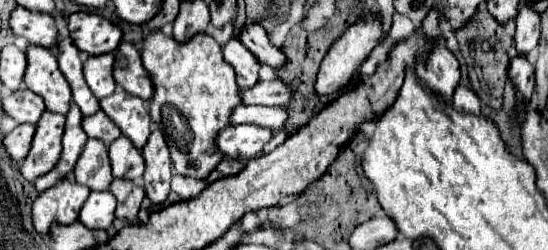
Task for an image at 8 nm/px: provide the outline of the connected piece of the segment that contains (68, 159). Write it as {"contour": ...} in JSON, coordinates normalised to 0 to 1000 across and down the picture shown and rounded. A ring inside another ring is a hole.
{"contour":[[[131,408],[128,448],[120,464],[120,528],[117,528],[117,552],[113,552],[117,600],[113,600],[113,624],[109,624],[109,648],[102,656],[102,672],[91,696],[84,696],[84,704],[77,704],[62,728],[69,768],[95,752],[99,736],[117,720],[135,680],[135,656],[139,656],[142,624],[150,616],[157,560],[161,560],[161,544],[150,520],[150,448],[139,424],[139,408]]]}

